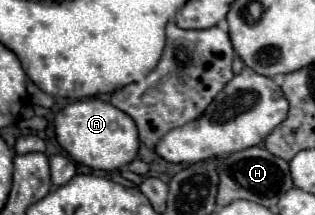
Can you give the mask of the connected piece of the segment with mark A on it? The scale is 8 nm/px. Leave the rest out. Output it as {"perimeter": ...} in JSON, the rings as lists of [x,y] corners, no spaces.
{"perimeter":[[[98,98],[78,100],[68,104],[54,118],[56,138],[72,160],[90,166],[94,170],[118,170],[130,164],[138,154],[138,130],[128,114]]]}

